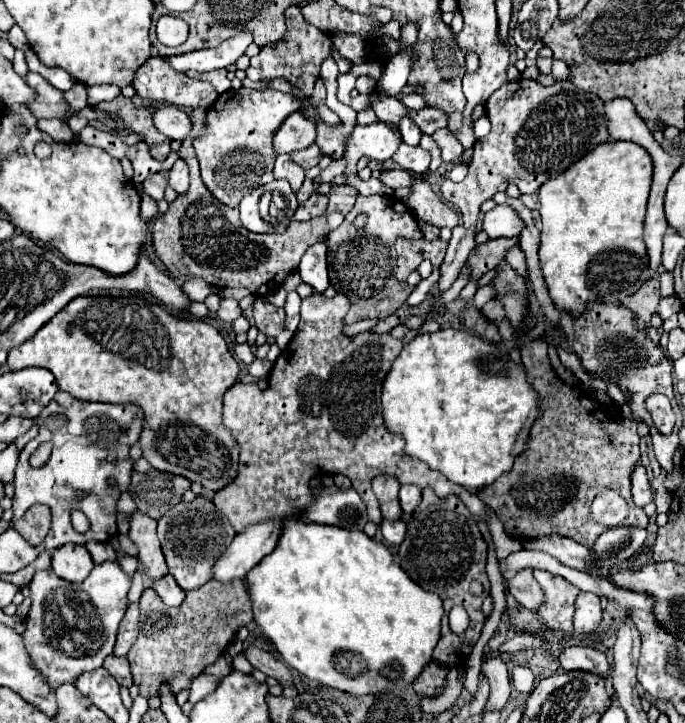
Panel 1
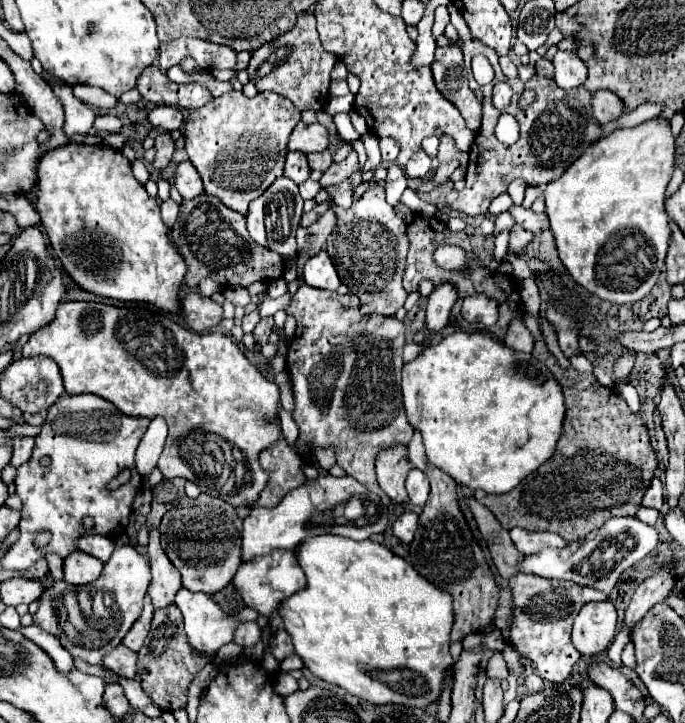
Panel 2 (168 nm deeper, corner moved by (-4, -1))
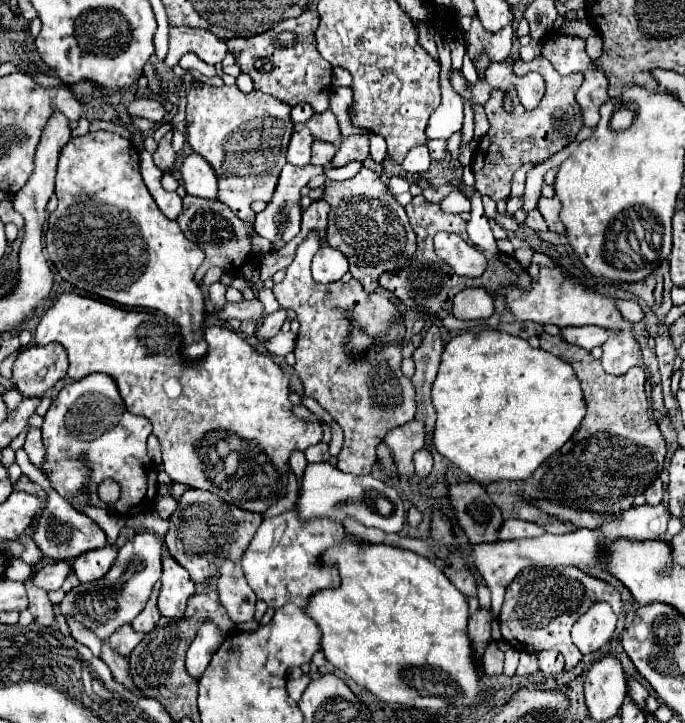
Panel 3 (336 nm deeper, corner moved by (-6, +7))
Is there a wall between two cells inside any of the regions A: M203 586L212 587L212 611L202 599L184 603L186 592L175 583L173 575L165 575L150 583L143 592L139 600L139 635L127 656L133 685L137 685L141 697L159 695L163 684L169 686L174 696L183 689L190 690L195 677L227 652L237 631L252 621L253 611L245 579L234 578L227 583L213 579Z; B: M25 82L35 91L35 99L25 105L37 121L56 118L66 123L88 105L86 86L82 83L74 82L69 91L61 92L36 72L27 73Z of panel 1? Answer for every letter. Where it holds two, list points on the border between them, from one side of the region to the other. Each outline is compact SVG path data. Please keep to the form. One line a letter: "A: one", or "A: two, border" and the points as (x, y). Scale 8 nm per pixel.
A: two, border (149, 585), (166, 605), (179, 606), (183, 603)
B: two, border (63, 92), (63, 100), (68, 109), (63, 119)

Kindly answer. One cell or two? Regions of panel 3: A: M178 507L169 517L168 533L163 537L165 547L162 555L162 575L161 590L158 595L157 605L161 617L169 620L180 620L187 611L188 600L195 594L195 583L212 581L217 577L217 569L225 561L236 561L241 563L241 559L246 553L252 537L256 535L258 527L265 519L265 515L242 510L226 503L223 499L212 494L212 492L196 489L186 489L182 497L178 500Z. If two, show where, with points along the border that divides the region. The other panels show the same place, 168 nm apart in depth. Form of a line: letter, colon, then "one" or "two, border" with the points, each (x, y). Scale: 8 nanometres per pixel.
A: two, border (165, 546), (168, 554), (184, 568), (189, 577), (195, 582)

